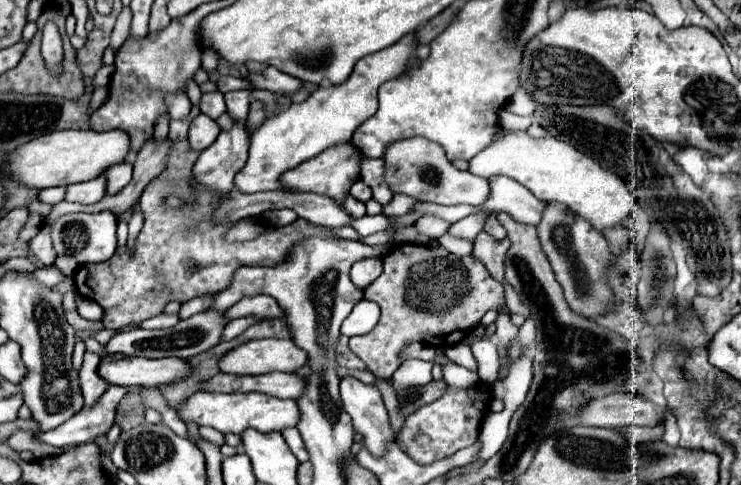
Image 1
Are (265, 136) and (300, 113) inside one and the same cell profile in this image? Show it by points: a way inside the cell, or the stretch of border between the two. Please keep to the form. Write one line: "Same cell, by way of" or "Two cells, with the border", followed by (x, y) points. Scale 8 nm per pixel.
Same cell, by way of (282, 122)

